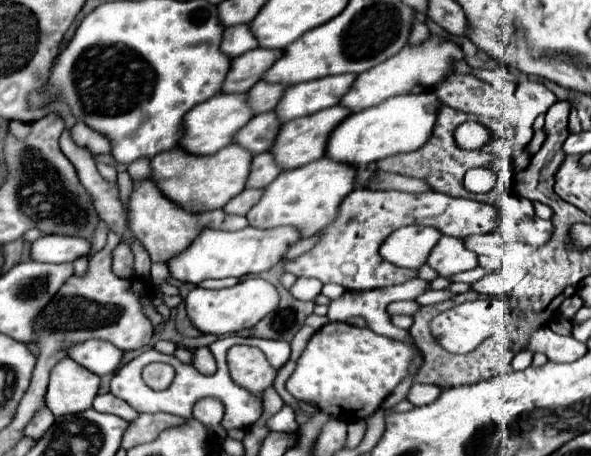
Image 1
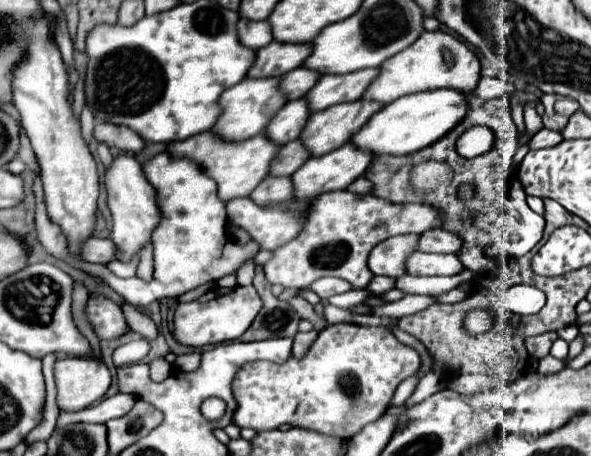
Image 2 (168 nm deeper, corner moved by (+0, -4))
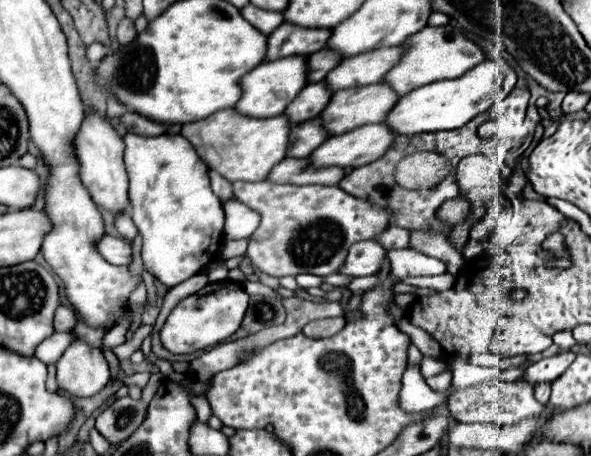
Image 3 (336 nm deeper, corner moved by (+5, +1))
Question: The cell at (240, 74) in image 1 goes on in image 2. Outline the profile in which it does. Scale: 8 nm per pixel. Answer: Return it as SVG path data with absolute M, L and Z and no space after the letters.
M273 40L269 46L257 50L257 60L255 66L249 70L249 78L269 78L269 76L285 76L289 70L295 70L309 58L309 44L283 44Z

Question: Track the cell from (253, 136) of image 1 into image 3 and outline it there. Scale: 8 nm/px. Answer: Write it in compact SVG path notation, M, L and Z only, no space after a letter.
M320 81L316 85L306 85L296 95L296 99L286 107L284 115L288 117L290 123L310 121L320 115L320 109L324 109L324 105L328 103L328 97L332 97L332 93L328 93L328 89L324 89L324 81Z

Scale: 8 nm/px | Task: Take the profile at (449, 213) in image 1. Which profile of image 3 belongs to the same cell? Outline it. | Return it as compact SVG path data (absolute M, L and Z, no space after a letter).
M236 181L234 183L234 195L240 199L240 203L248 205L250 209L258 211L262 215L260 227L252 233L250 245L246 255L252 259L252 265L272 277L286 277L286 275L300 275L300 273L312 273L312 275L332 275L338 273L348 257L348 249L362 241L362 239L376 239L382 231L386 231L392 225L394 213L388 209L382 209L380 205L372 205L370 201L358 199L340 187L326 187L326 185L272 185L270 181L258 181L258 183L246 183Z

